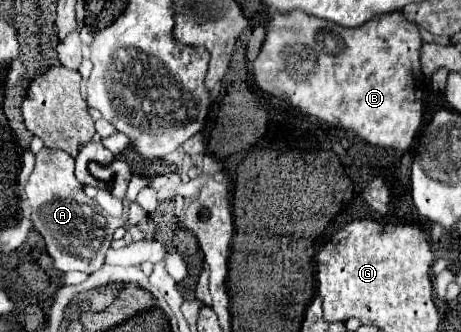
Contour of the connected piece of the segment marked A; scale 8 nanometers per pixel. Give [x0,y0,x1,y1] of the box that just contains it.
[25,148,121,274]

